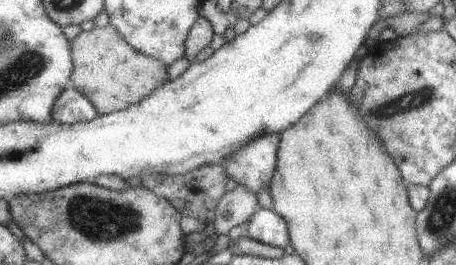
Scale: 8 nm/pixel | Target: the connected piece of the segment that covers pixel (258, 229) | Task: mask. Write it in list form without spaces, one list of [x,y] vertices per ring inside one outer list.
[[[272,209],[253,213],[247,220],[247,237],[283,249],[290,244],[287,223]]]

